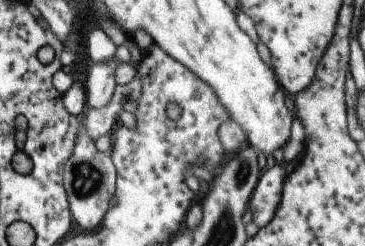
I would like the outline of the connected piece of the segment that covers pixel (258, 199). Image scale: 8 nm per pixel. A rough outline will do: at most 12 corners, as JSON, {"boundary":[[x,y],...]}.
{"boundary":[[276,164],[260,173],[247,205],[264,228],[278,209],[285,176]]}

